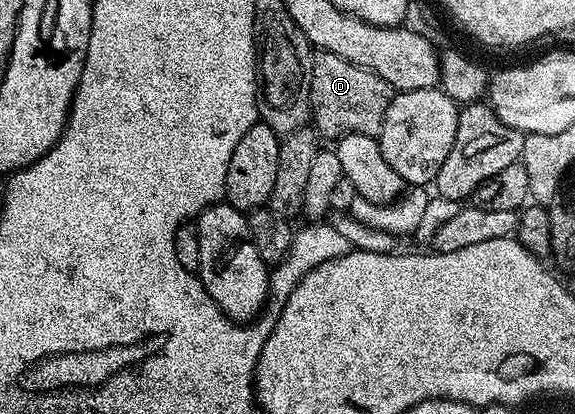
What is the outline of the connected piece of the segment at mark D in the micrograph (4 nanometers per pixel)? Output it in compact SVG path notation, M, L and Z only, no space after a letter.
M321 52L314 54L314 62L310 66L310 117L313 129L323 139L337 140L345 134L377 138L391 97L392 87L370 70L348 60L340 60L340 56Z

